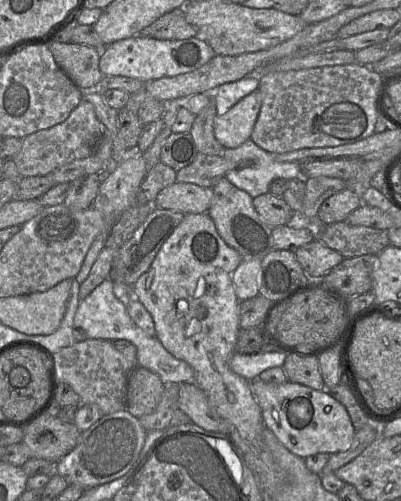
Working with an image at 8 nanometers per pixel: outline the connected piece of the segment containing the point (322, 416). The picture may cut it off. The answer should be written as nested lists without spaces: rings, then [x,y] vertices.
[[[254,379],[252,392],[261,408],[265,426],[293,454],[305,459],[318,453],[334,454],[348,450],[355,436],[355,428],[345,406],[327,391],[286,382],[270,384]]]

